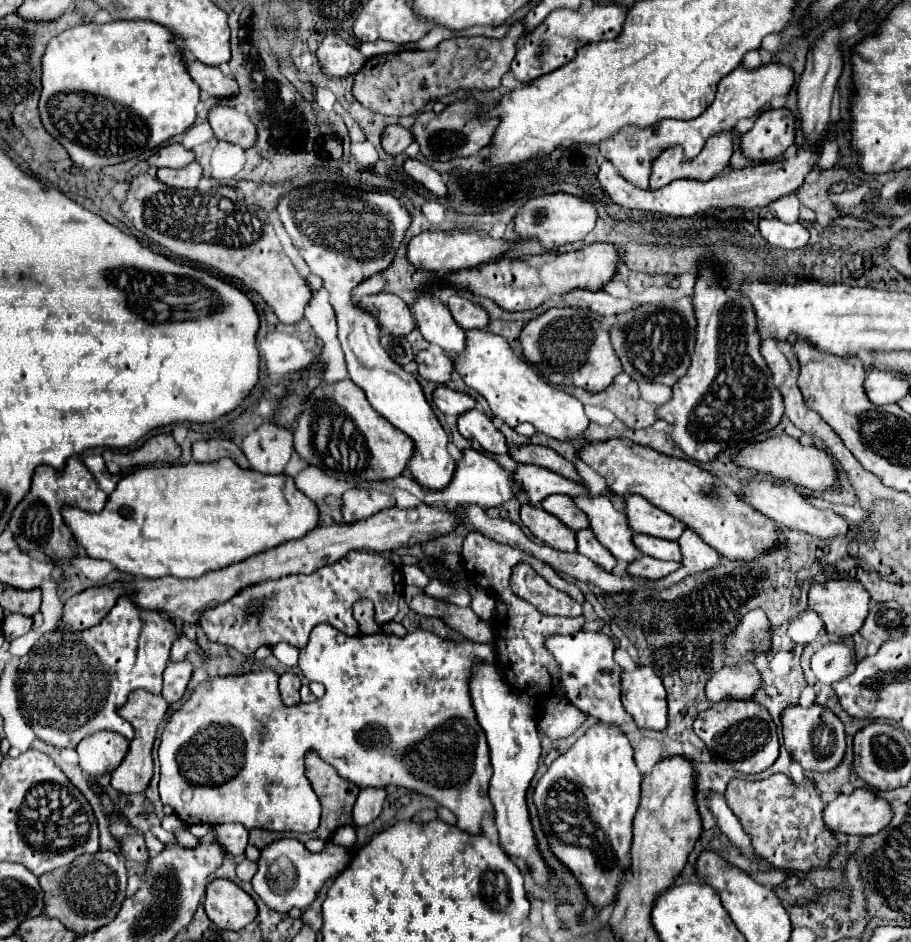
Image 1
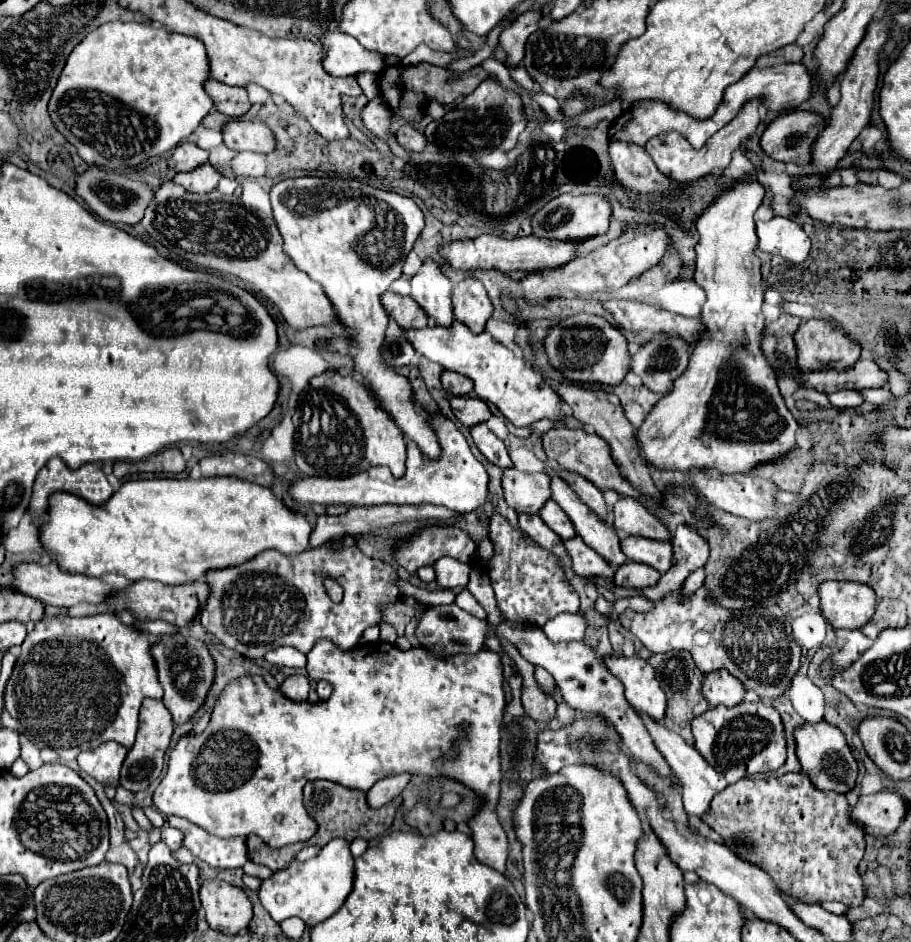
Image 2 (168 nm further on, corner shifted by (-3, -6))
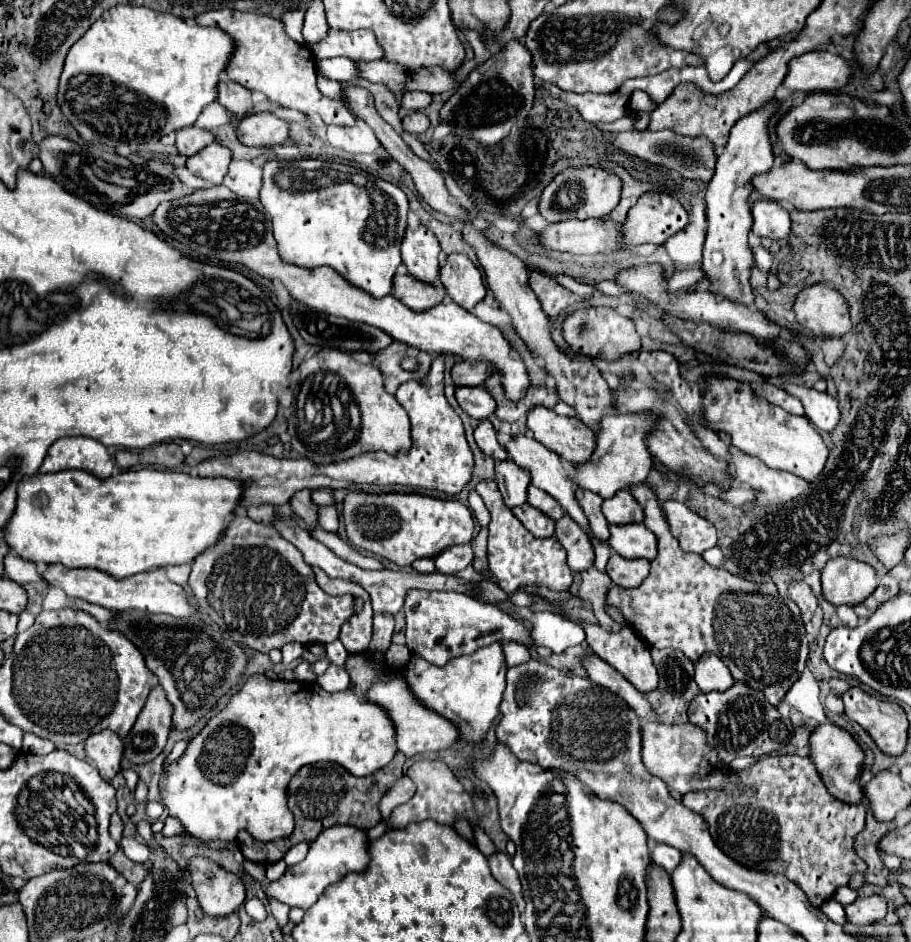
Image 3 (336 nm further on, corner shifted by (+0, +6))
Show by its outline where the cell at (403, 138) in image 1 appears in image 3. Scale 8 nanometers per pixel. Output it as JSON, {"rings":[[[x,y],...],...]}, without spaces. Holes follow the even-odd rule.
{"rings":[[[409,112],[403,118],[403,130],[413,134],[413,136],[423,134],[427,128],[429,128],[429,118],[423,112]]]}

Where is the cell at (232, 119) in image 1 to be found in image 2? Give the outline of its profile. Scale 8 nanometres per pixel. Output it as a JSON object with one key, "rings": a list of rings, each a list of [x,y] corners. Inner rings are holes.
{"rings":[[[232,120],[224,126],[224,144],[236,152],[260,152],[270,154],[276,148],[276,138],[272,130],[262,122]]]}

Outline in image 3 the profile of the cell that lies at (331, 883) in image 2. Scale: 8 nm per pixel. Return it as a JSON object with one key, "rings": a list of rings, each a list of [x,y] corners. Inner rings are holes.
{"rings":[[[331,826],[329,830],[323,830],[315,842],[309,844],[309,854],[303,862],[289,866],[279,880],[267,882],[263,892],[267,898],[307,910],[317,902],[317,898],[323,894],[327,886],[337,884],[349,872],[363,872],[367,868],[369,864],[369,854],[365,848],[367,844],[369,840],[365,836],[365,830],[357,830],[353,826]]]}

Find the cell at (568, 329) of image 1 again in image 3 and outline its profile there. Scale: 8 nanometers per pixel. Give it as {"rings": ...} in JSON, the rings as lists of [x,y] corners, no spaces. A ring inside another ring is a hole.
{"rings":[[[579,308],[573,314],[569,314],[563,322],[563,338],[565,342],[579,354],[589,358],[601,358],[601,360],[619,360],[623,354],[637,352],[641,348],[641,338],[635,332],[635,324],[631,318],[621,316],[613,308]]]}

